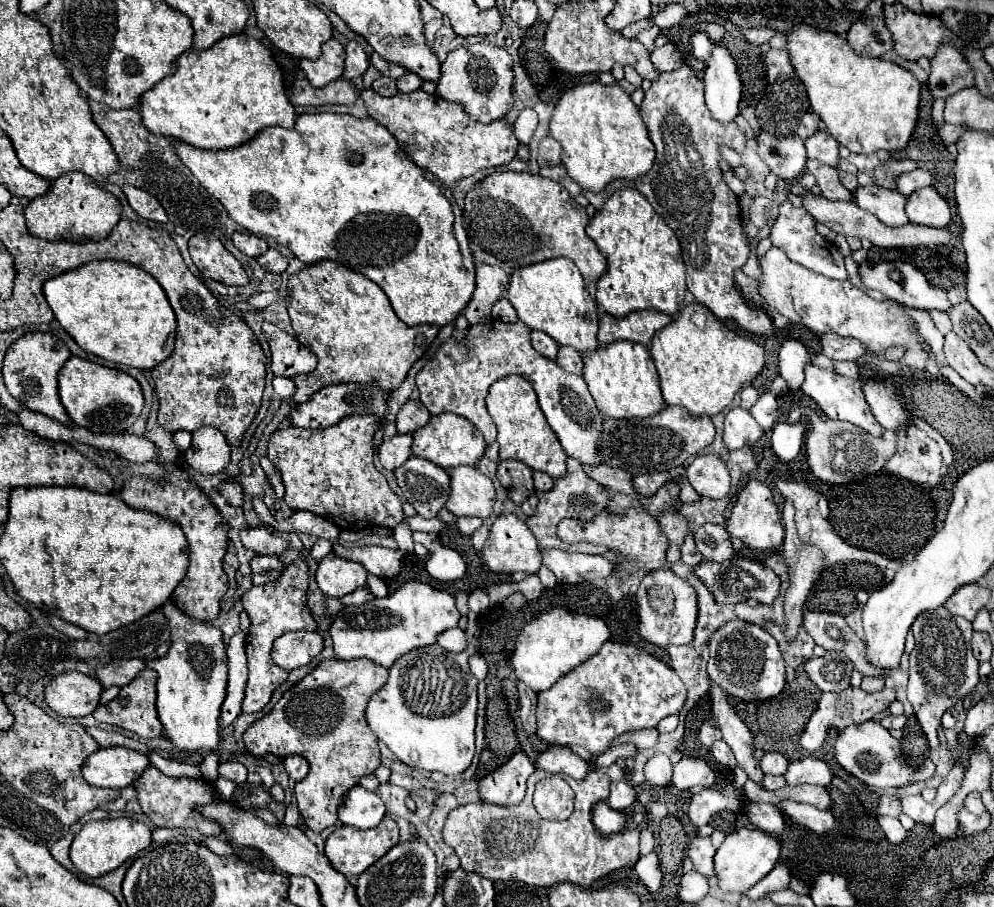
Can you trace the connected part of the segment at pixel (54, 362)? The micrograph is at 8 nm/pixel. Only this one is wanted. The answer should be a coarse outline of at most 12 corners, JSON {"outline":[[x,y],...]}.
{"outline":[[30,332],[4,356],[8,392],[72,426],[58,372],[70,358],[52,334]]}

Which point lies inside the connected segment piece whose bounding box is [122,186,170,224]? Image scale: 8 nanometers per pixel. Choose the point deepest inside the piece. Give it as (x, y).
(146, 206)

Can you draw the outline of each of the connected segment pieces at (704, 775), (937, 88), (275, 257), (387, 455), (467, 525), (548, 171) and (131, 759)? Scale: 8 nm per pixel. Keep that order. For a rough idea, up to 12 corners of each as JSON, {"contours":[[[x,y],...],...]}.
{"contours":[[[682,758],[674,766],[678,790],[712,786],[714,770],[700,758]],[[952,46],[932,58],[932,98],[974,86],[974,72]],[[270,248],[256,258],[258,264],[272,274],[288,268],[288,258]],[[396,434],[378,448],[380,464],[394,472],[412,456],[412,436]],[[458,518],[464,536],[472,536],[482,526],[480,518]],[[564,166],[540,168],[540,176],[562,184],[572,198],[582,188],[566,174]],[[100,748],[82,766],[90,786],[122,790],[149,758],[130,748]]]}

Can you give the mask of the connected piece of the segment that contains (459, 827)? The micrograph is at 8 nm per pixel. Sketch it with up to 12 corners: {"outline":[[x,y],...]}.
{"outline":[[572,778],[574,814],[458,806],[442,838],[464,870],[550,888],[638,862],[638,827],[604,838],[592,806],[610,778]]}

